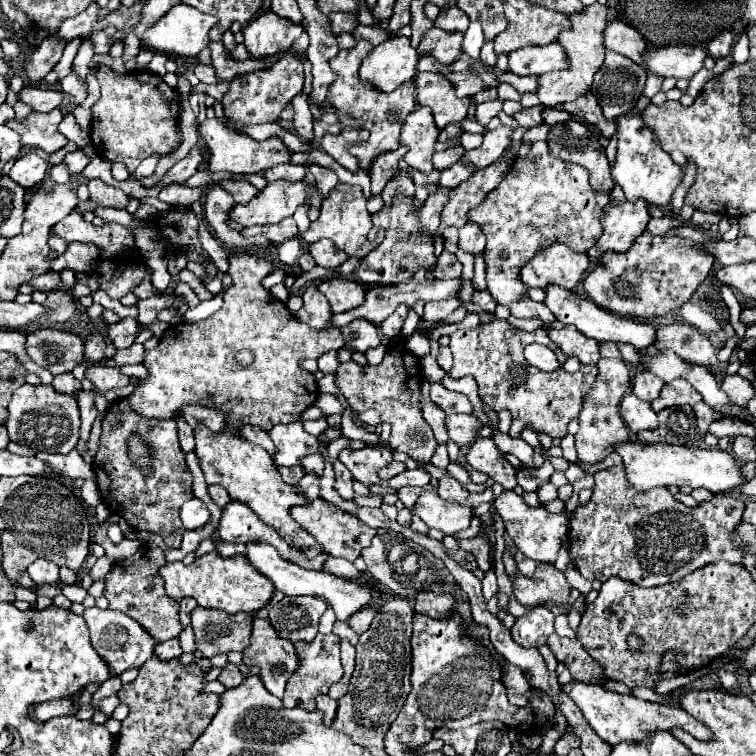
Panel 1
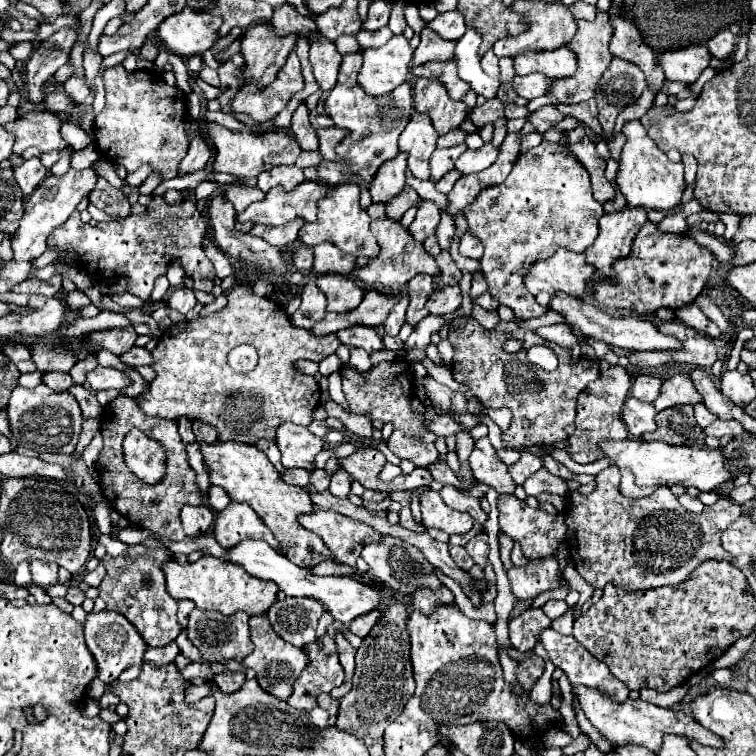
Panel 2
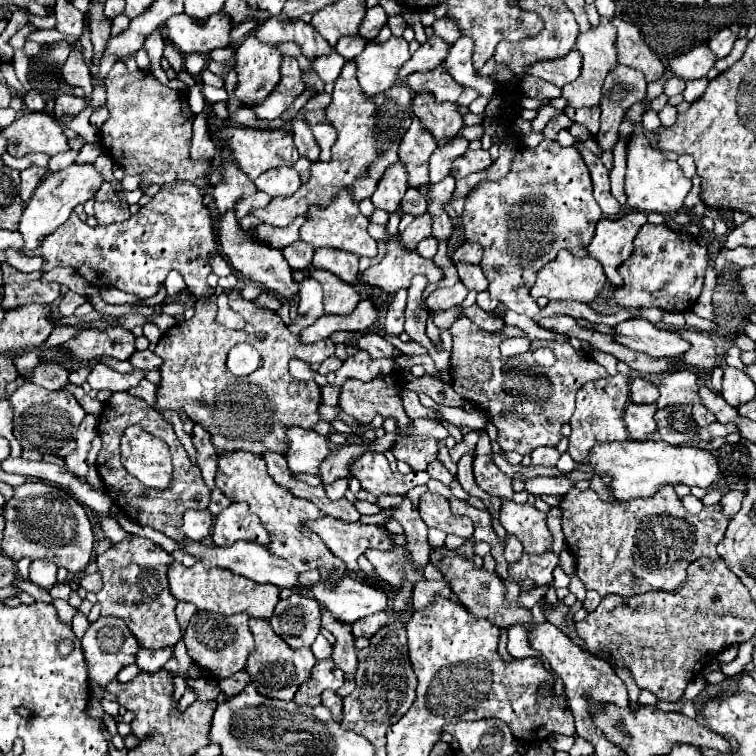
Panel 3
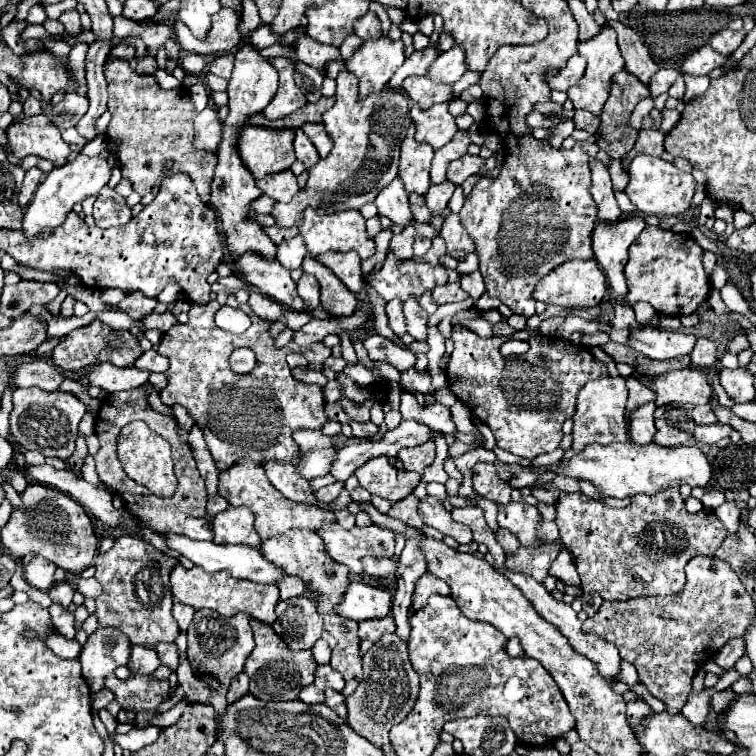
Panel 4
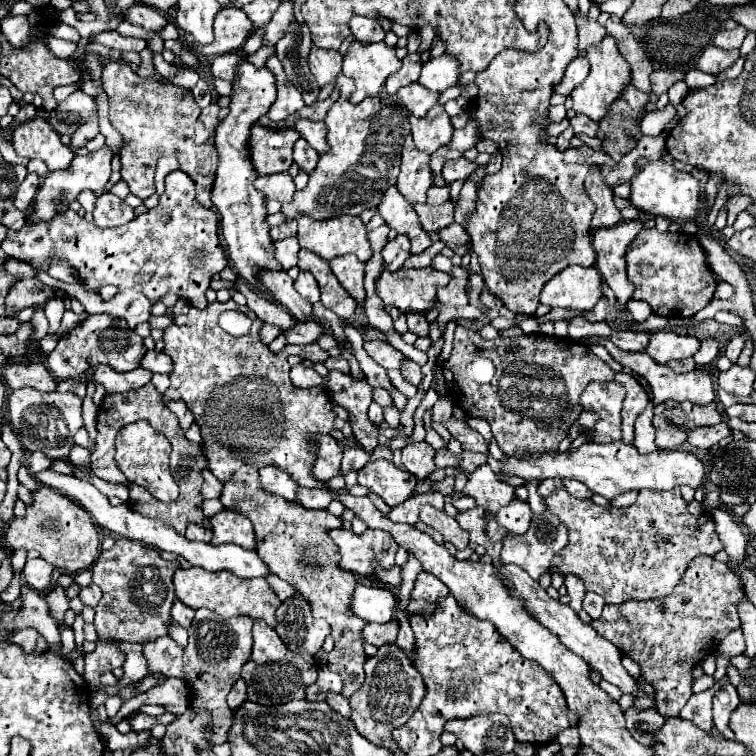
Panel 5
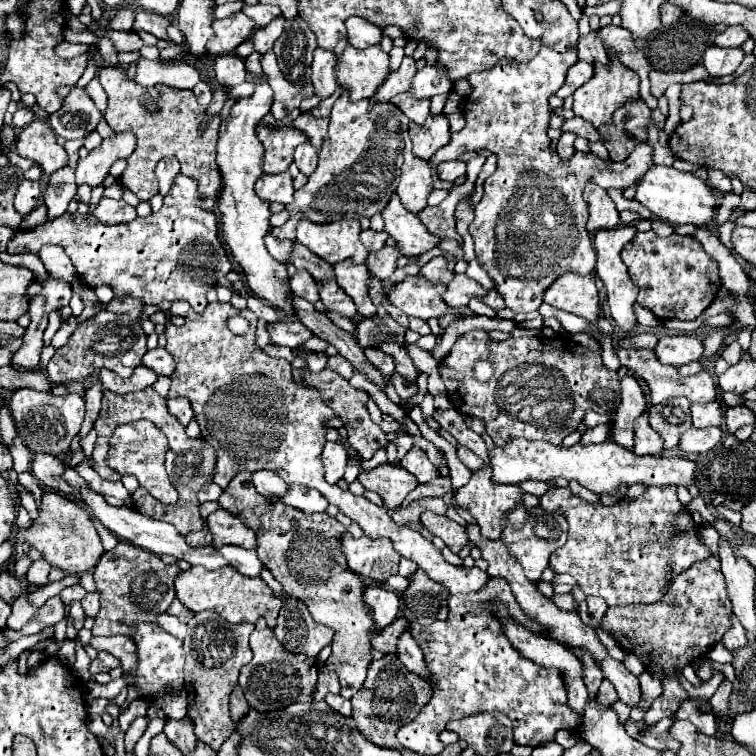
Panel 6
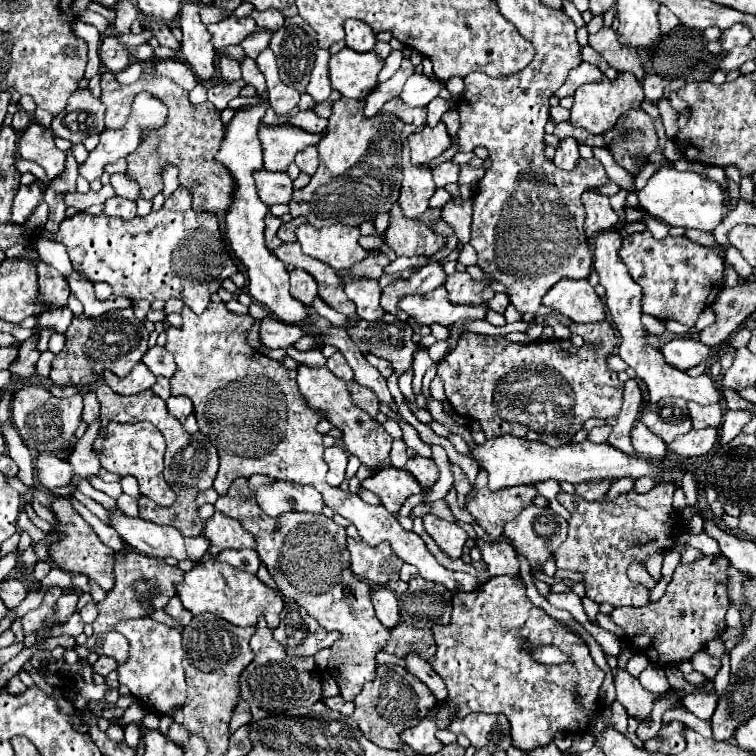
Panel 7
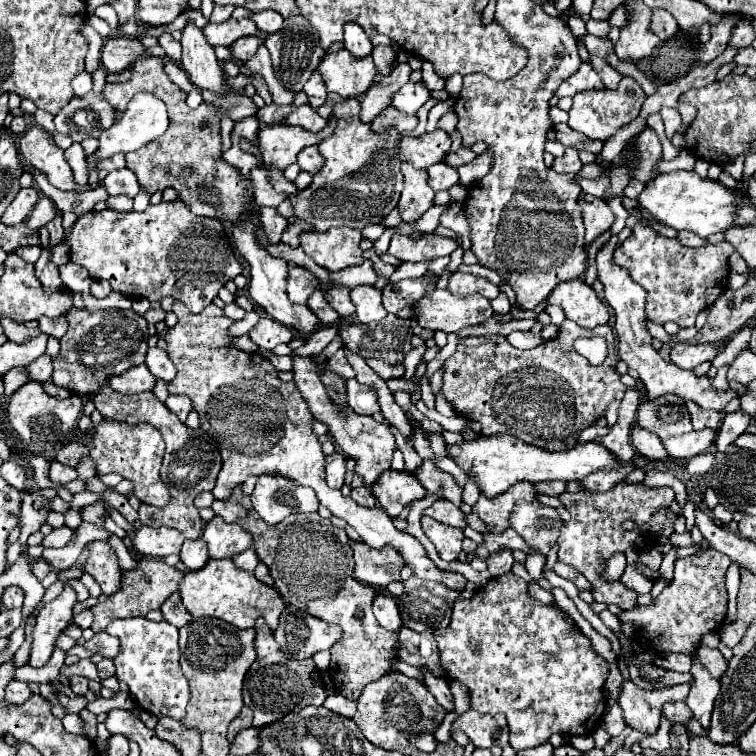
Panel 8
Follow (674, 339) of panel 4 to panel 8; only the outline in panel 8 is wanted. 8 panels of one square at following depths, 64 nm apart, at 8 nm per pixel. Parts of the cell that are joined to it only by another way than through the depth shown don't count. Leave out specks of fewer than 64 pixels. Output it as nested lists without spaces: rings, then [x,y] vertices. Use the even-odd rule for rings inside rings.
[[[678,342],[670,348],[670,360],[684,370],[692,370],[702,362],[710,362],[710,360],[714,360],[716,354],[718,354],[718,348],[712,344]]]

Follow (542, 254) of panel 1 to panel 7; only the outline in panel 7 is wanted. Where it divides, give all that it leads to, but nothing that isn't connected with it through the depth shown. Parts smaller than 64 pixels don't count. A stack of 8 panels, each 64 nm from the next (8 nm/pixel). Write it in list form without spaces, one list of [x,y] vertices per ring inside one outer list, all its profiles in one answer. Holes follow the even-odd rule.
[[[562,278],[556,282],[542,300],[544,306],[560,310],[574,322],[598,322],[604,320],[604,304],[594,286],[582,278]]]

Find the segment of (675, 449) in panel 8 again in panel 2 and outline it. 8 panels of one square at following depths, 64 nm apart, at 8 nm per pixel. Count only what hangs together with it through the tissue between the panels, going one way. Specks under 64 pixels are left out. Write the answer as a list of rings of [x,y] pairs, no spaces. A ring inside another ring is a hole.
[[[718,418],[708,428],[704,428],[704,434],[706,436],[716,436],[716,438],[722,438],[722,436],[734,436],[734,438],[738,438],[738,436],[746,436],[750,432],[744,432],[742,424],[736,422],[736,420],[720,420]]]

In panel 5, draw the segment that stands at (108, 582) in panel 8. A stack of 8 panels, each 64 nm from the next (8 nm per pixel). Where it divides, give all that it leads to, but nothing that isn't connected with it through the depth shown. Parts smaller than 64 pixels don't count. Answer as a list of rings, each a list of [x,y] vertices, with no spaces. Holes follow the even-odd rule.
[[[40,486],[32,492],[32,504],[26,508],[26,516],[12,518],[4,532],[4,542],[10,550],[26,548],[40,552],[46,562],[58,566],[58,570],[62,570],[64,574],[78,574],[90,568],[100,554],[98,532],[88,512],[48,486]]]

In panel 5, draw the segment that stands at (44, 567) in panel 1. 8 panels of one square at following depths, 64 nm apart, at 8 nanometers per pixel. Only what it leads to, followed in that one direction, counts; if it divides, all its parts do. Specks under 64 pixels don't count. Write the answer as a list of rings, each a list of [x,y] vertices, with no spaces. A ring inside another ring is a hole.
[[[34,558],[26,560],[22,574],[30,588],[38,592],[48,592],[52,588],[52,570],[54,570],[52,564],[48,564],[44,558]]]

